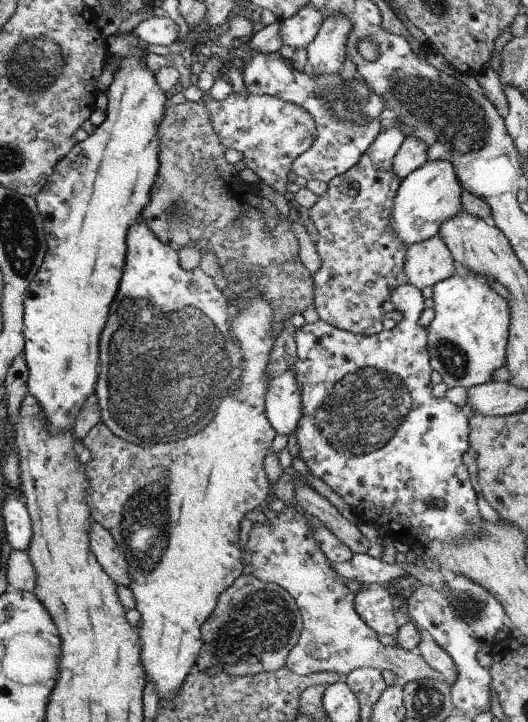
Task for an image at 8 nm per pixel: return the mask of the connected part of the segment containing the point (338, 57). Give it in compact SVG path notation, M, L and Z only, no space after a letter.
M332 14L323 18L316 38L306 47L308 72L317 76L340 73L346 60L348 36L352 32L352 22L344 14Z

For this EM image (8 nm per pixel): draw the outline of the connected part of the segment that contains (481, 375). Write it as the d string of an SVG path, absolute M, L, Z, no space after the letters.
M465 269L458 270L432 290L435 316L428 325L430 366L448 387L474 388L494 381L494 372L506 364L510 336L510 307L492 290L490 277L482 278Z

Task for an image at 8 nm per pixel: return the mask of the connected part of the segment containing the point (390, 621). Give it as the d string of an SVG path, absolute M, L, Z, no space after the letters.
M381 584L362 585L362 589L356 590L354 599L354 608L358 616L378 634L395 635L399 631L396 626L396 618L394 616L394 597L391 592L388 592Z

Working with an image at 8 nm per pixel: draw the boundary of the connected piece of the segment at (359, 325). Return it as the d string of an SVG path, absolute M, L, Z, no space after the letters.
M397 120L393 127L380 131L374 142L350 170L330 180L328 190L319 196L317 203L311 207L312 222L318 230L320 239L316 250L321 258L321 269L313 275L314 306L322 322L330 326L352 332L352 334L375 335L383 331L382 304L390 300L392 290L408 283L404 274L404 261L408 246L402 244L392 230L392 206L402 178L394 174L392 162L406 136L400 130L402 122Z

